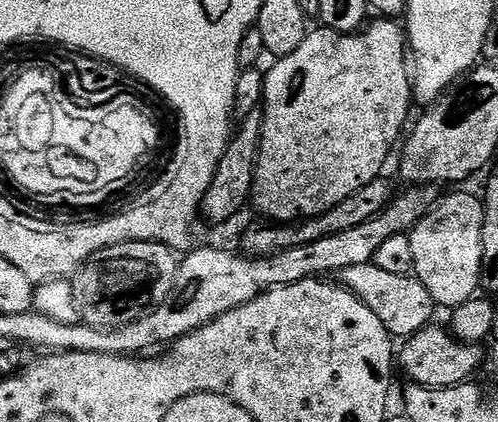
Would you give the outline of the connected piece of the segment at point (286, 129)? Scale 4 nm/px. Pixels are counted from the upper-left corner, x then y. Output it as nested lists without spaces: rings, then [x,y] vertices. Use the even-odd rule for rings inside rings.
[[[378,18],[372,24],[370,32],[361,34],[337,32],[325,26],[318,26],[315,32],[307,31],[300,50],[275,59],[270,72],[265,73],[262,141],[258,144],[252,197],[252,208],[262,215],[259,217],[284,224],[311,220],[332,210],[332,206],[340,206],[348,194],[356,194],[356,190],[383,175],[382,167],[398,135],[400,140],[407,127],[412,105],[412,72],[408,67],[408,41],[403,25],[394,18]]]

